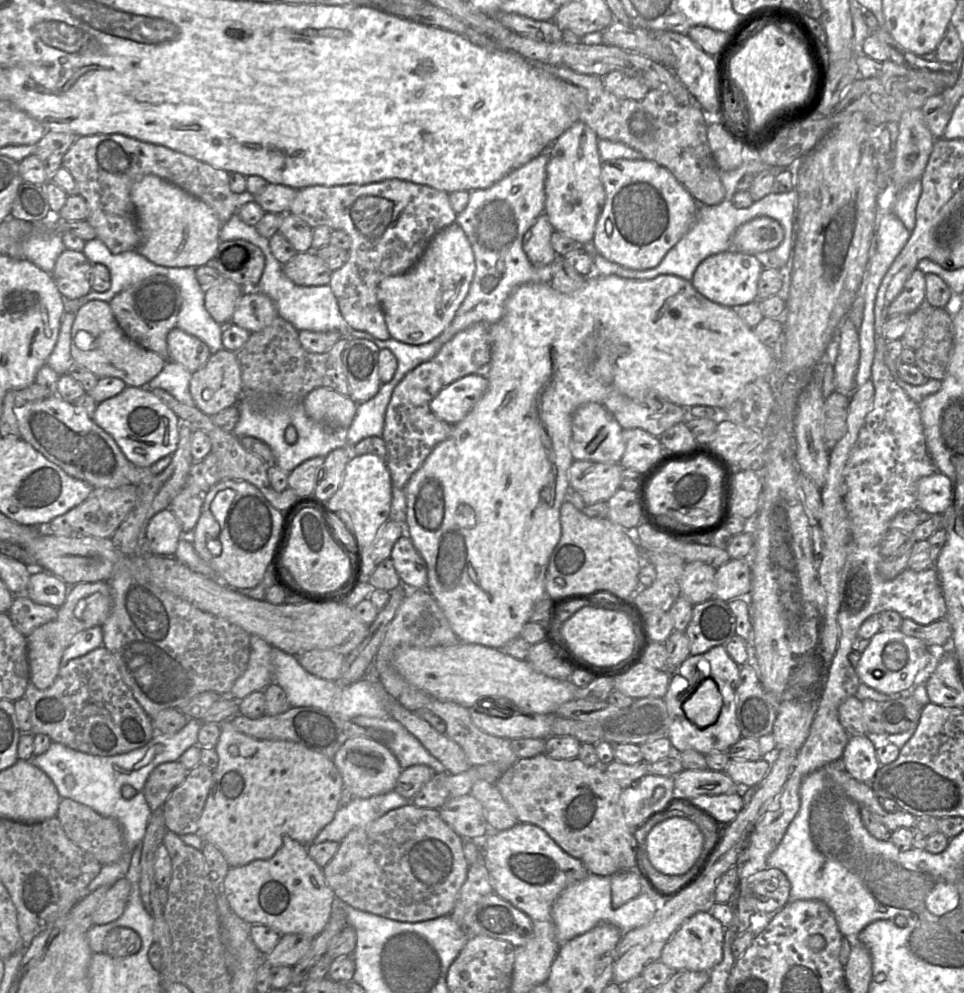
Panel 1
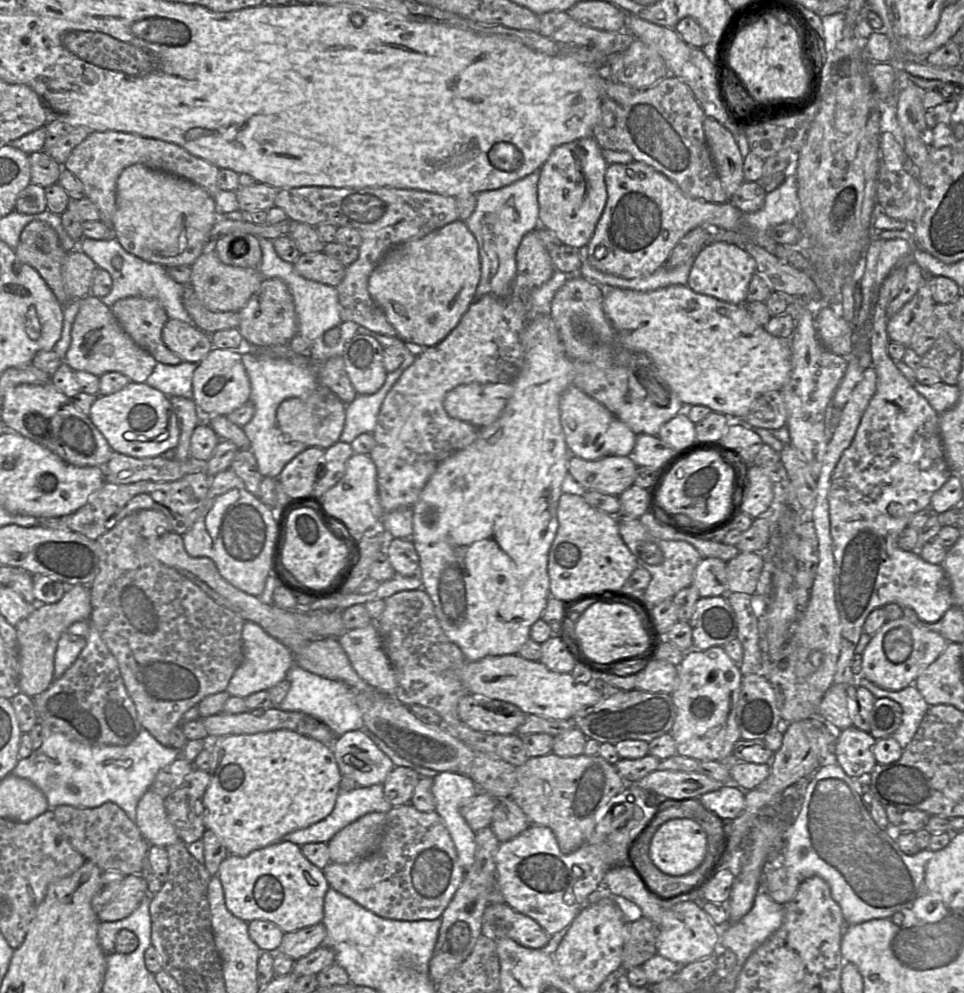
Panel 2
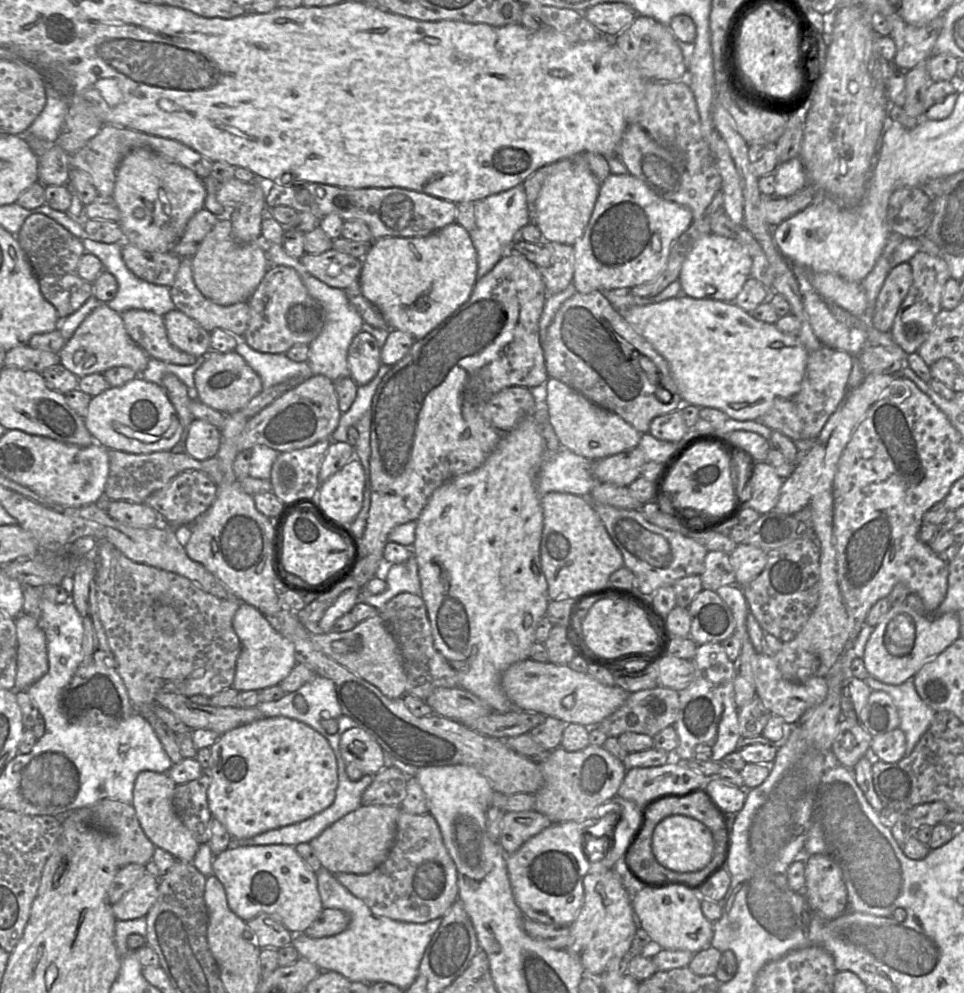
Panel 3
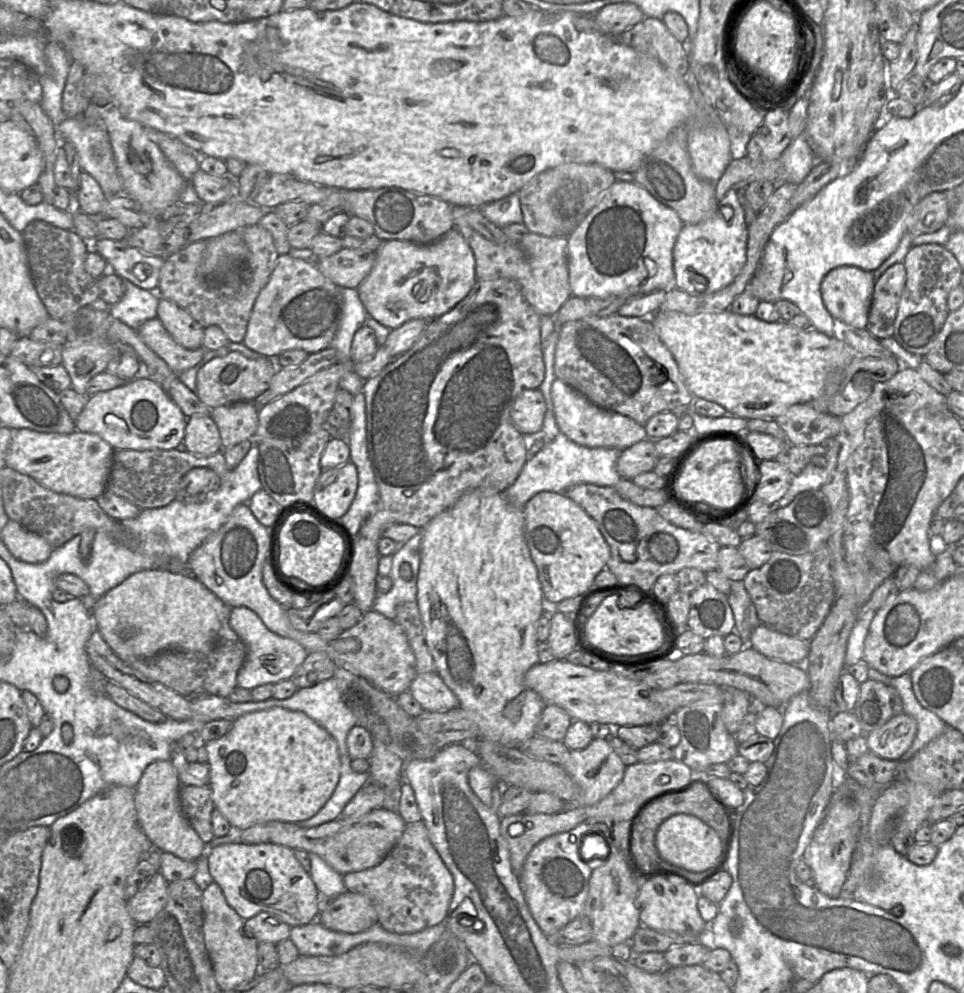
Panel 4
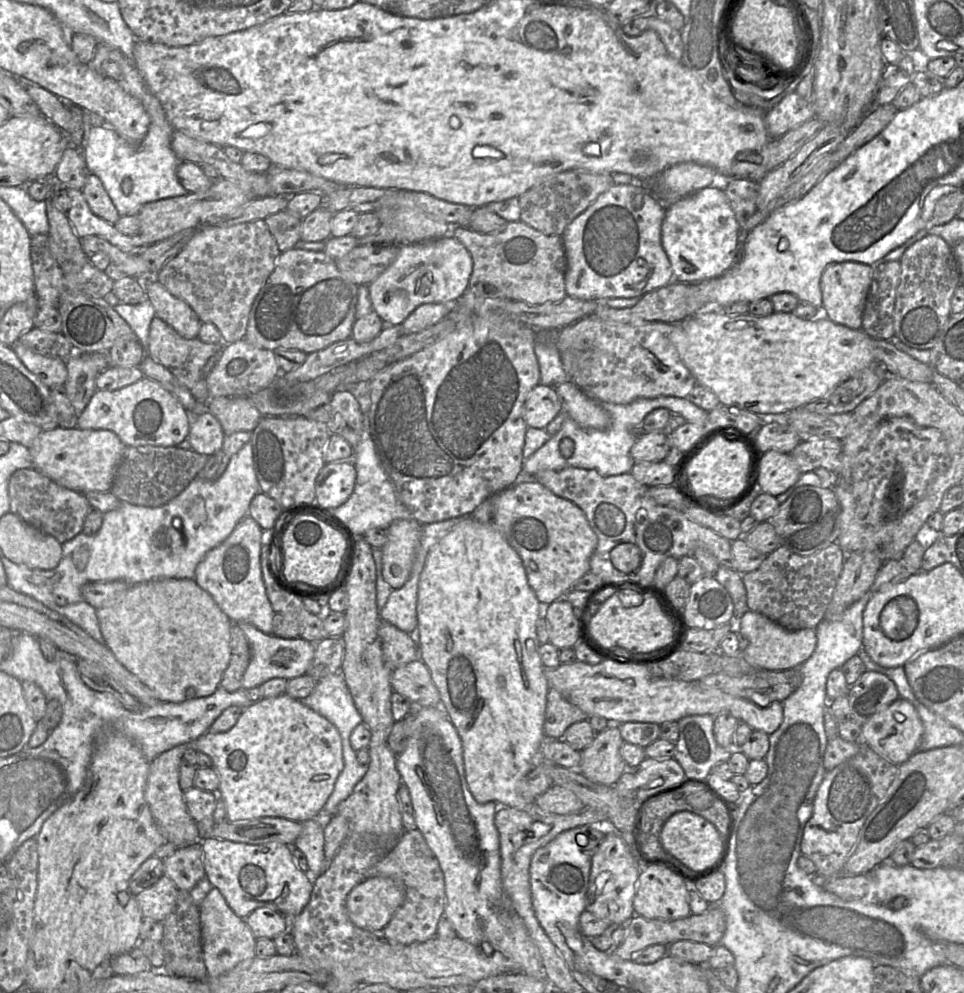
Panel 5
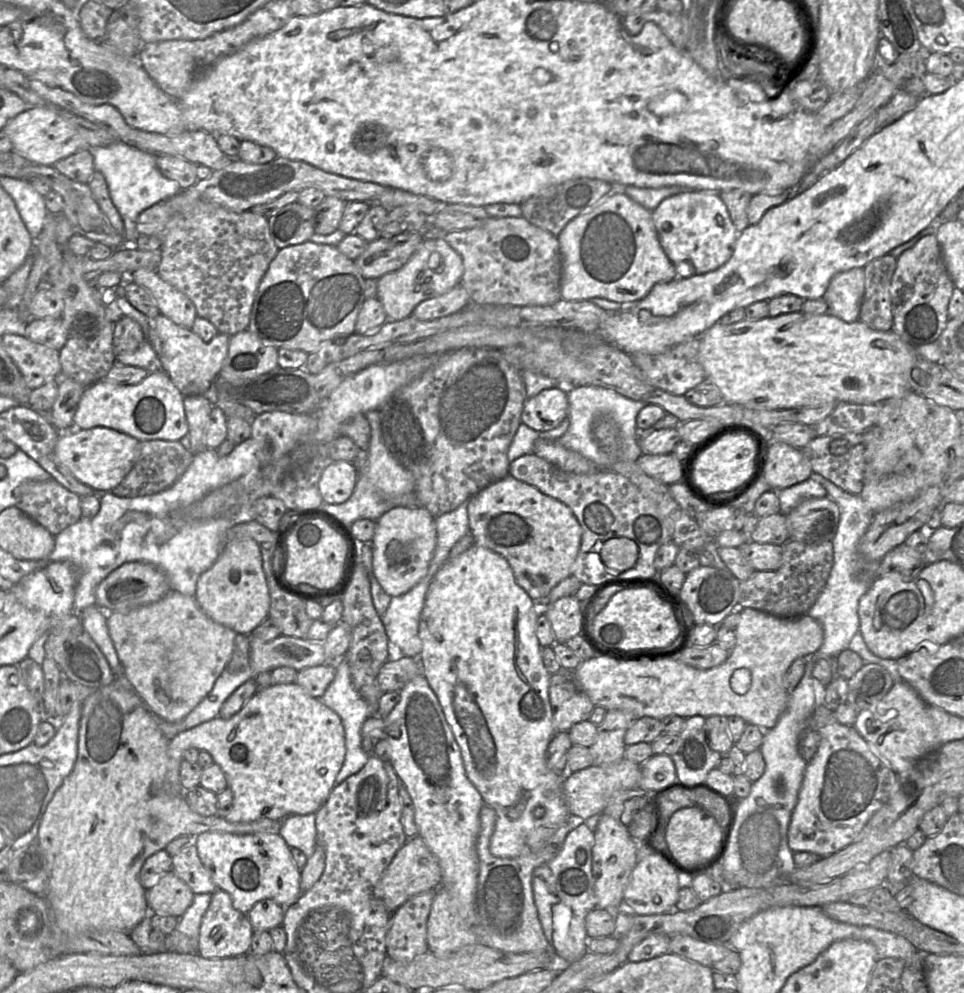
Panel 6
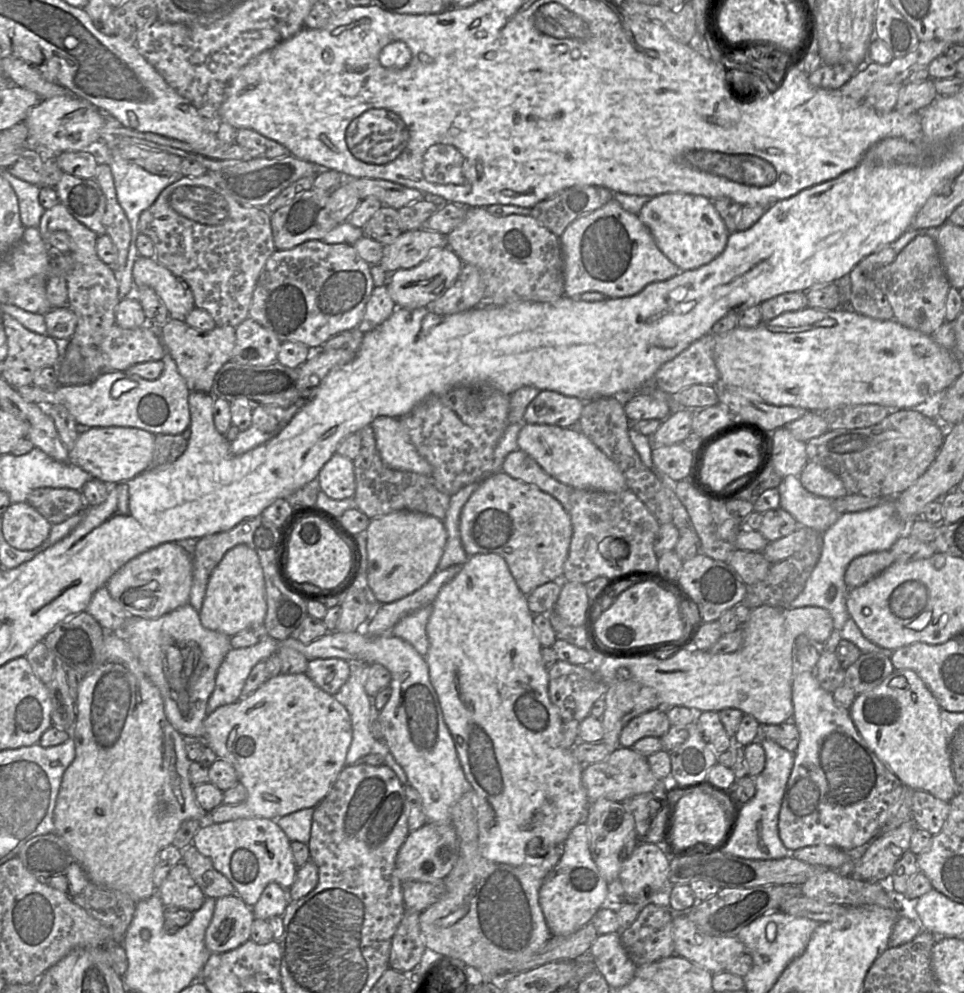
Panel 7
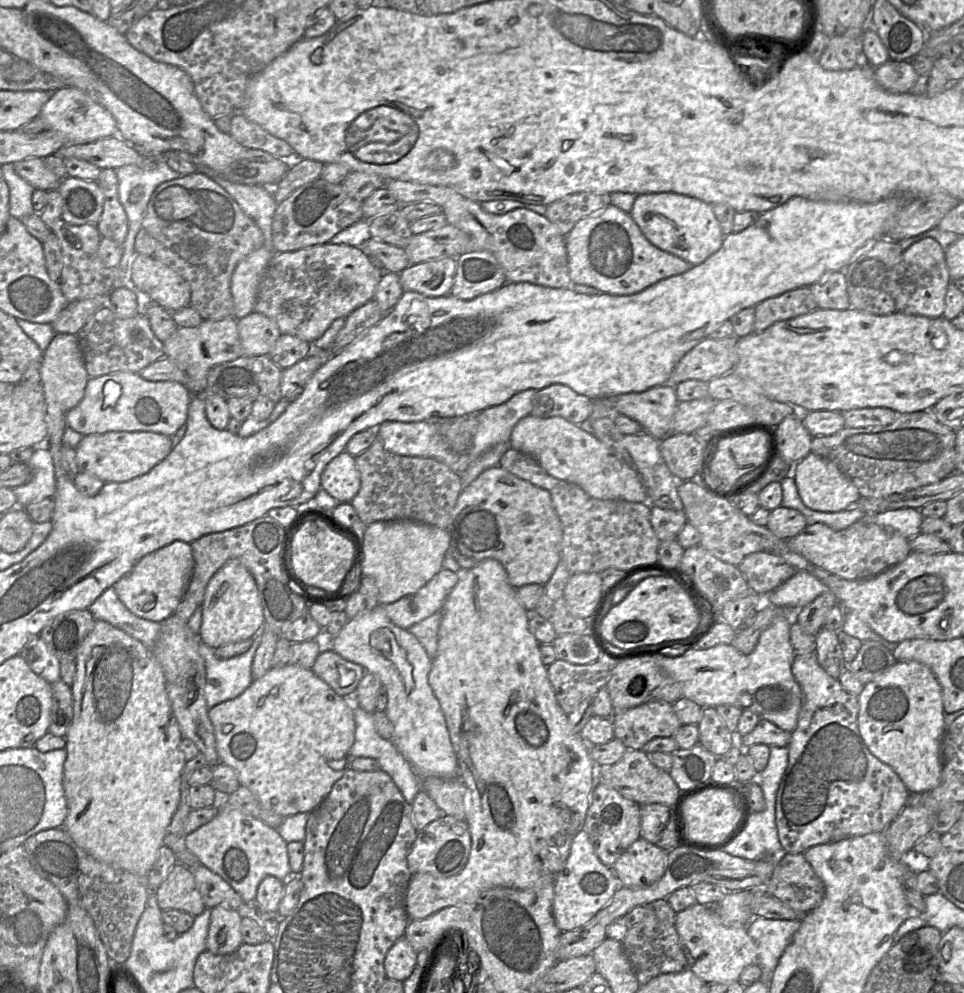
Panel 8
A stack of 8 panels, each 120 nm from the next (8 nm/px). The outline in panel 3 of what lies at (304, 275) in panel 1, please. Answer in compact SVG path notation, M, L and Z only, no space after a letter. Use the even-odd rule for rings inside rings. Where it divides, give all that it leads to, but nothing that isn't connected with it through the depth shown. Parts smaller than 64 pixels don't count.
M333 248L321 254L305 253L298 260L310 275L343 290L359 280L362 270L362 259Z

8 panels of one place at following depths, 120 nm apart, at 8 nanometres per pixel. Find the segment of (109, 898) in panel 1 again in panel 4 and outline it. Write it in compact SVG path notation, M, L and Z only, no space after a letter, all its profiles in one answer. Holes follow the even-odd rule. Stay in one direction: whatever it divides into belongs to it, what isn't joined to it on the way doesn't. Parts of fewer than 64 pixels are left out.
M157 872L147 884L127 901L127 908L137 924L150 923L164 908L168 898L168 884Z

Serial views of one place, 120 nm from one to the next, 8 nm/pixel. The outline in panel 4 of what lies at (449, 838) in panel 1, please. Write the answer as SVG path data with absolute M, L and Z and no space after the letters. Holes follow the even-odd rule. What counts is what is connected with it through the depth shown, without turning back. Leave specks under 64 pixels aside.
M422 820L406 824L405 830L391 852L376 866L343 875L348 891L367 896L378 915L378 923L388 932L411 934L444 923L454 892L453 877L432 845Z

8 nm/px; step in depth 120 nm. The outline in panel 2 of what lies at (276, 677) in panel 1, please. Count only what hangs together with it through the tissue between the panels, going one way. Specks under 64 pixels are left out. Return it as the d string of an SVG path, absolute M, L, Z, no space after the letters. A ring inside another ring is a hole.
M297 664L289 670L286 679L290 681L290 690L284 701L273 708L311 715L328 725L337 737L349 731L364 729L362 713L355 702L354 690L346 684L313 674Z

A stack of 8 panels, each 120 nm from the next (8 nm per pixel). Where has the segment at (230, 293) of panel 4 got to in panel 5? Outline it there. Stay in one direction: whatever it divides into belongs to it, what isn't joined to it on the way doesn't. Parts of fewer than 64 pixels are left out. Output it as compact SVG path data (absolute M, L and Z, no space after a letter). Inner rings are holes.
M264 220L228 227L205 226L199 229L180 252L152 278L173 296L188 303L202 323L214 324L224 344L231 344L245 338L254 300L273 272L280 253Z

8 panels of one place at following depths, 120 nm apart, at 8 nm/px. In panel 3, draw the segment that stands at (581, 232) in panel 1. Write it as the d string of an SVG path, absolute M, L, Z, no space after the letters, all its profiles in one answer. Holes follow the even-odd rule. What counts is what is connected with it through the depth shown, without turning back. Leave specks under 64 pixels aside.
M584 155L559 160L550 167L551 173L545 178L536 200L533 222L545 241L573 245L587 227L601 183L591 172Z

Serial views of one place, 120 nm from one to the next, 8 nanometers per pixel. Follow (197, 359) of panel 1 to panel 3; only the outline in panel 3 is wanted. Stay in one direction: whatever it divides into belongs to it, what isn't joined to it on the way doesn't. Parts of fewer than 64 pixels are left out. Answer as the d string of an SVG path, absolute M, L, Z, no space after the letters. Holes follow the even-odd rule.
M178 309L166 313L163 320L168 339L178 350L197 358L211 351L210 333Z

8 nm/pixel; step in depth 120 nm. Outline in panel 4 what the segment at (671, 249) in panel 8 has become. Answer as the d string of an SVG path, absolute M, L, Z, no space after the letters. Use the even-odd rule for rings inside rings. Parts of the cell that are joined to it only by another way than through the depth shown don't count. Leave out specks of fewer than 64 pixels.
M730 189L718 201L715 215L697 224L684 224L673 248L673 285L692 295L707 295L717 292L736 278L743 269L747 259L748 225L742 207L742 191Z

